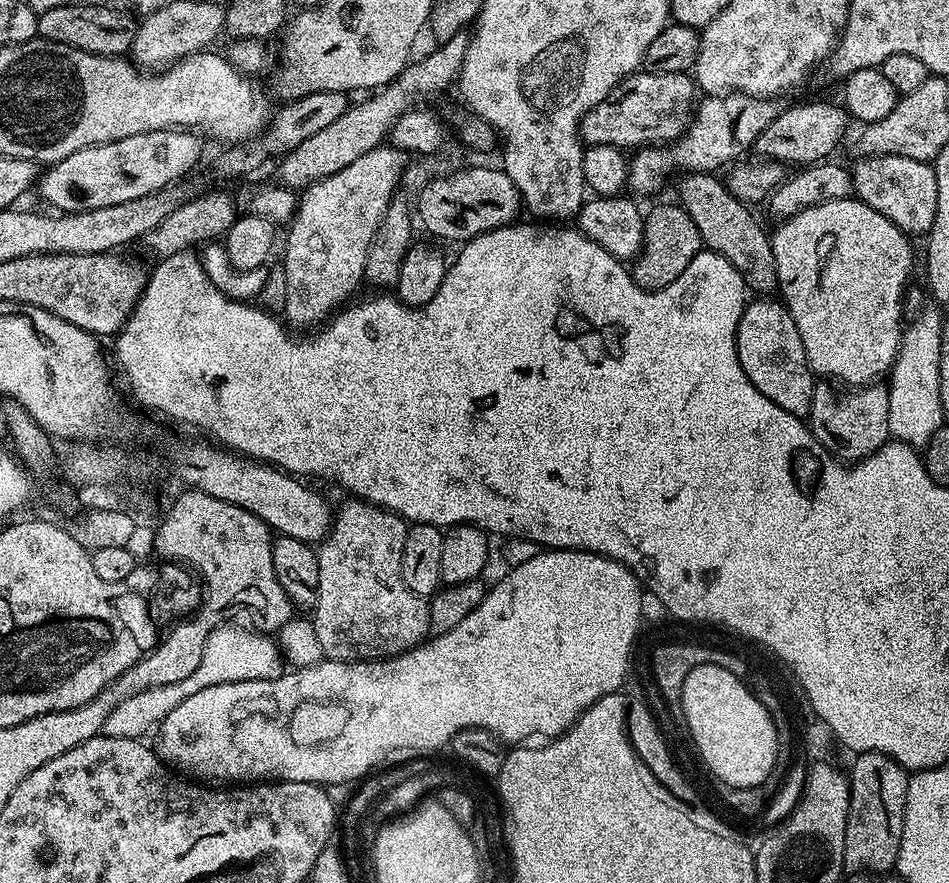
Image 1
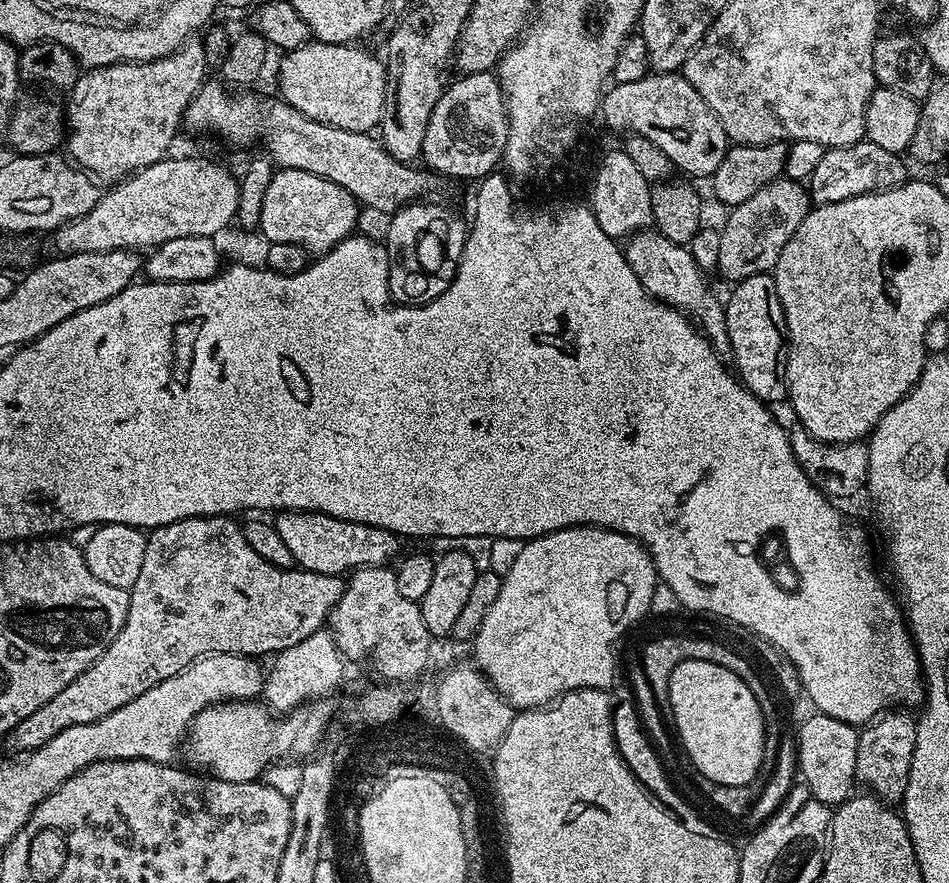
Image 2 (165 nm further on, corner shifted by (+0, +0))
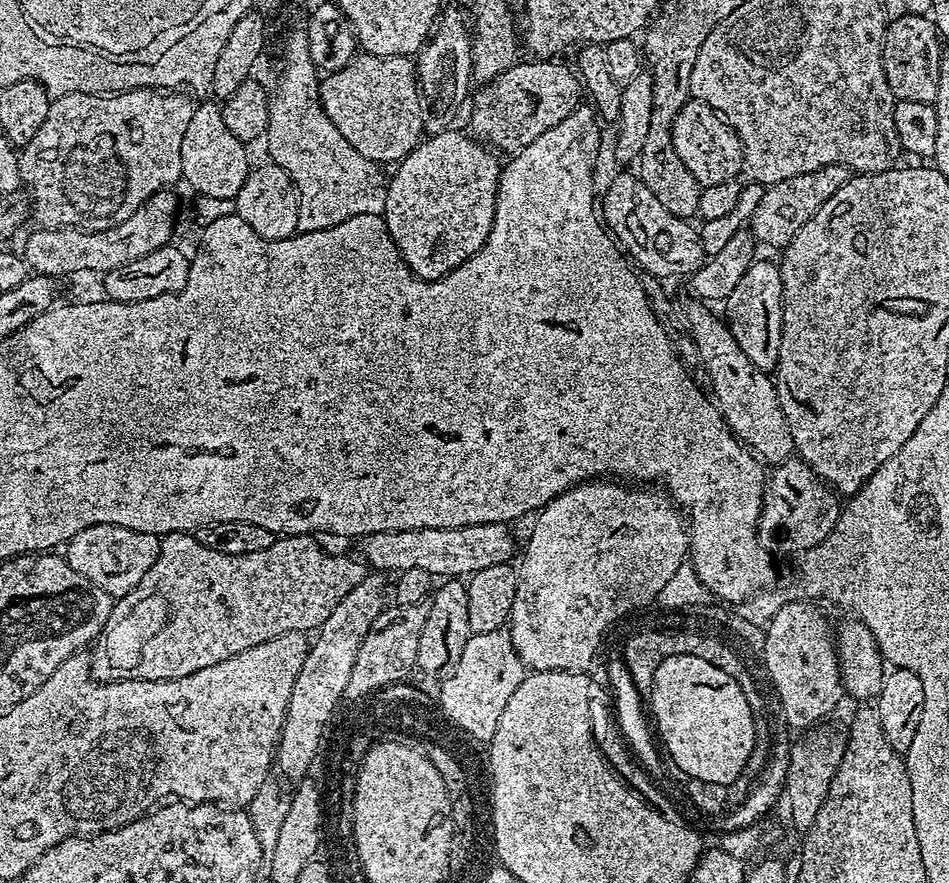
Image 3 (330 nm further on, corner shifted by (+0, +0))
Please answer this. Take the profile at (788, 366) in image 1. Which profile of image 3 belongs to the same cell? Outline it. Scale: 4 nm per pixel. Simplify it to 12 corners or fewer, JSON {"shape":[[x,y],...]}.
{"shape":[[763,258],[738,278],[726,323],[771,373],[782,350],[782,274]]}

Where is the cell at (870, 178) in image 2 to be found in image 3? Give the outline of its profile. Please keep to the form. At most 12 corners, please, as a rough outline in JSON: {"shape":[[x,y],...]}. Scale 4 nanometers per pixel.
{"shape":[[834,164],[767,185],[750,231],[776,250],[850,178]]}

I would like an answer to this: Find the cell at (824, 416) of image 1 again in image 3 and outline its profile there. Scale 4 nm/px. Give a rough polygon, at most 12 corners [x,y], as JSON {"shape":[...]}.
{"shape":[[799,458],[771,469],[760,544],[802,554],[834,530],[841,497]]}

